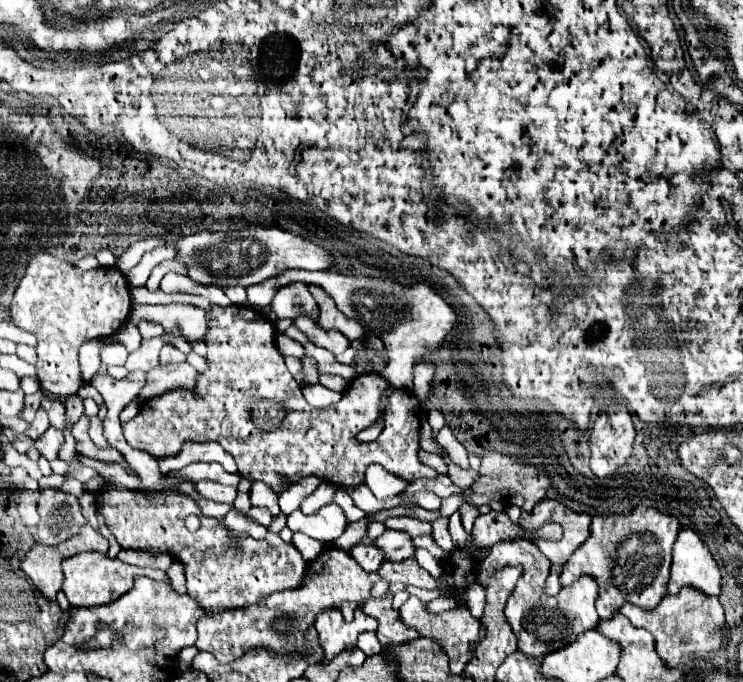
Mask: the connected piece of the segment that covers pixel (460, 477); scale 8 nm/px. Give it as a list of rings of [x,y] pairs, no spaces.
[[[441,449],[439,451],[439,455],[443,457],[443,461],[445,461],[445,465],[447,465],[447,475],[459,485],[459,487],[465,487],[465,485],[471,485],[473,481],[475,481],[475,477],[477,477],[477,471],[473,471],[473,469],[461,469],[461,467],[457,467],[451,459],[449,459],[449,455],[445,453],[445,449]]]

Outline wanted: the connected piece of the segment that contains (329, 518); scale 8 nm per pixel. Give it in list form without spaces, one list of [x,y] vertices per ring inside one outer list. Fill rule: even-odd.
[[[329,503],[313,515],[305,515],[299,509],[293,511],[291,515],[287,515],[287,525],[291,531],[301,531],[321,543],[333,543],[343,535],[347,517],[339,505]]]

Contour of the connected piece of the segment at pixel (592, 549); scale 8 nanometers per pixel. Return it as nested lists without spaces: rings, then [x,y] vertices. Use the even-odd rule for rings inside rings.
[[[635,505],[625,513],[595,515],[591,523],[591,537],[565,565],[561,585],[565,587],[577,581],[581,575],[593,575],[601,587],[601,595],[597,599],[597,613],[601,619],[611,619],[623,603],[653,609],[667,595],[671,549],[679,529],[681,521],[677,517],[645,505]]]

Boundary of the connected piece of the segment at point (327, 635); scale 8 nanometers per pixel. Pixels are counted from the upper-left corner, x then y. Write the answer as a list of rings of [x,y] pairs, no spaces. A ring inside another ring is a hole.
[[[325,609],[317,615],[314,623],[315,629],[319,631],[321,645],[325,647],[325,659],[319,663],[329,663],[337,653],[341,653],[345,647],[357,643],[357,635],[363,631],[375,631],[377,621],[373,617],[365,615],[361,609],[355,611],[355,619],[347,623],[339,609]]]

